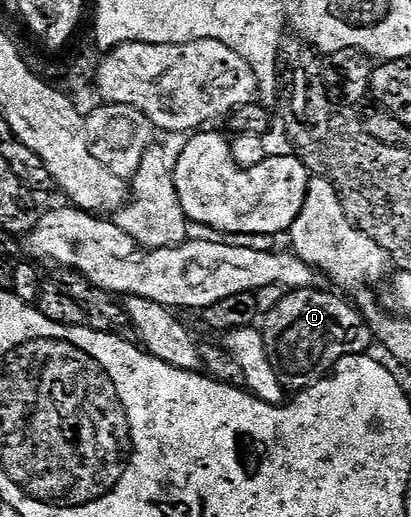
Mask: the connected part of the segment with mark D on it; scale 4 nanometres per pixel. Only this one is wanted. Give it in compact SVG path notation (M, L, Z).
M321 287L311 289L293 289L285 292L282 303L274 307L266 314L262 321L262 332L266 351L270 355L270 363L278 375L278 379L284 384L285 390L299 391L309 389L314 383L318 383L327 377L340 362L348 357L359 357L367 354L371 345L374 345L372 327L368 324L365 314L359 313L348 301L339 297L341 294L327 293Z

